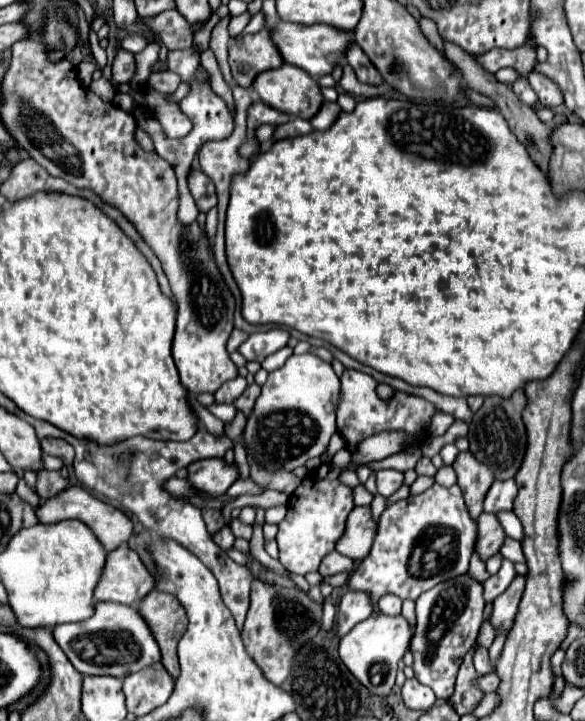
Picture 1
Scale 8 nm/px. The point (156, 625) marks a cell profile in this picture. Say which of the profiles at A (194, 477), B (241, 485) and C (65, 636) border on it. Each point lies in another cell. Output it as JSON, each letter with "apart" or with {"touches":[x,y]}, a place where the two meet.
{"A":"apart","B":"apart","C":{"touches":[150,632]}}

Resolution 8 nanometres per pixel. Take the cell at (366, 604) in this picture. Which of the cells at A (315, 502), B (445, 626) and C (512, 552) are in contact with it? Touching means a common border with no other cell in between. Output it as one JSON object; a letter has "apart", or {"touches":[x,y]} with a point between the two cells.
{"A":"apart","B":"apart","C":"apart"}

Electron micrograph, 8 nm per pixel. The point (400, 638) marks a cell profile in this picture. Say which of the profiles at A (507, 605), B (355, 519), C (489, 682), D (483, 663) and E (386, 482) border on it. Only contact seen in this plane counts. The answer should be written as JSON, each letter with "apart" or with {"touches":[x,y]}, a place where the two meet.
{"A":"apart","B":"apart","C":"apart","D":"apart","E":"apart"}

